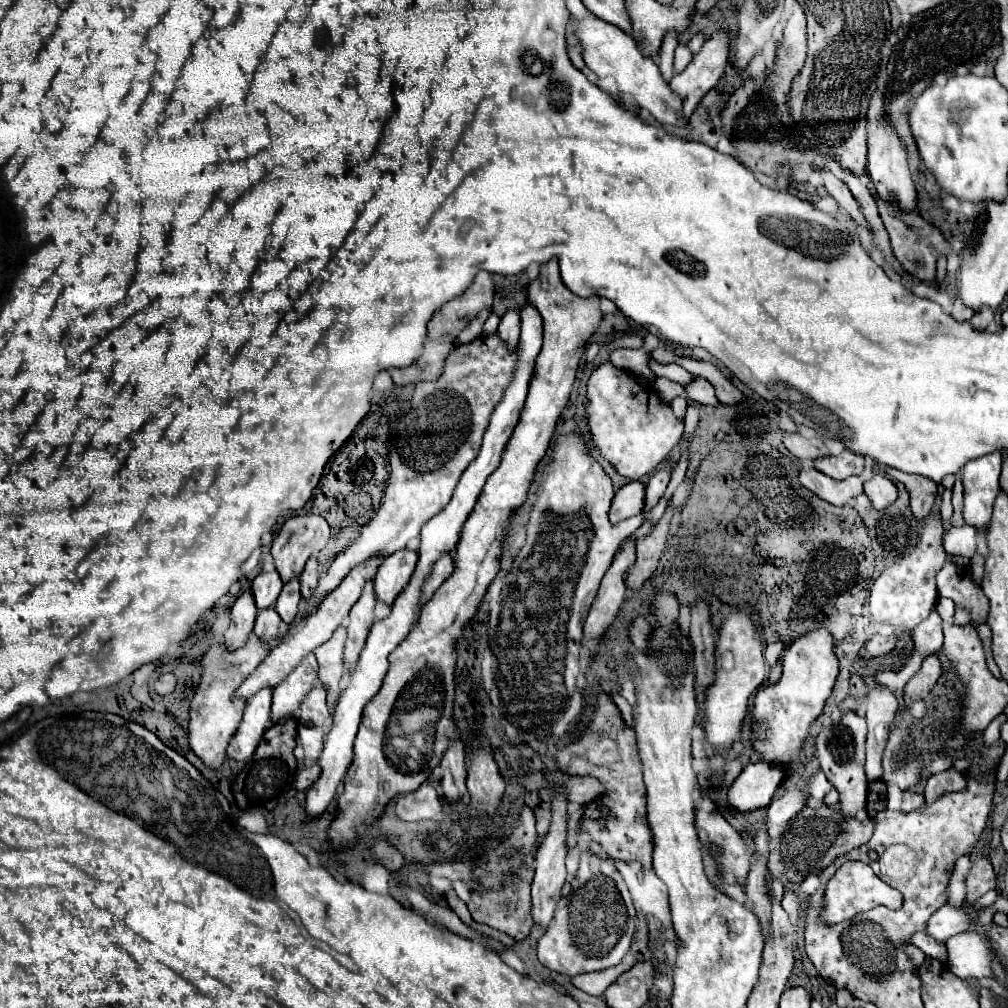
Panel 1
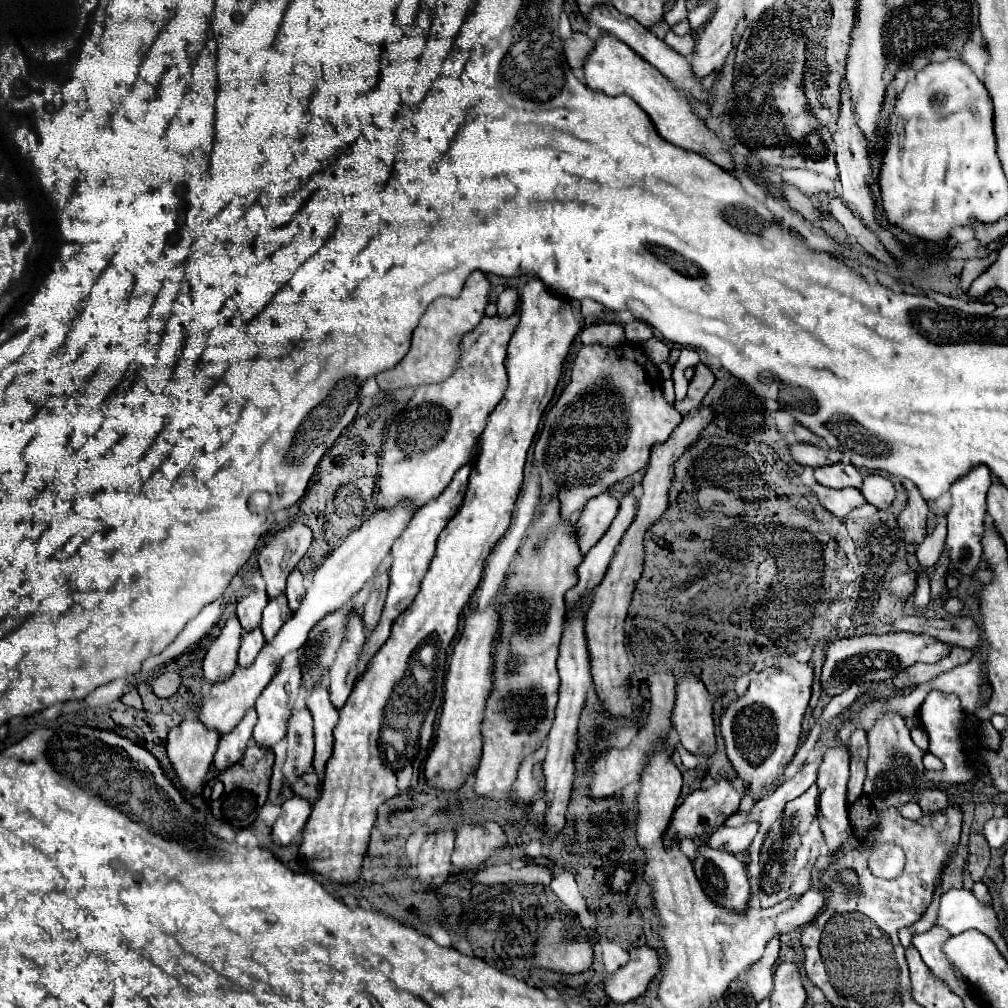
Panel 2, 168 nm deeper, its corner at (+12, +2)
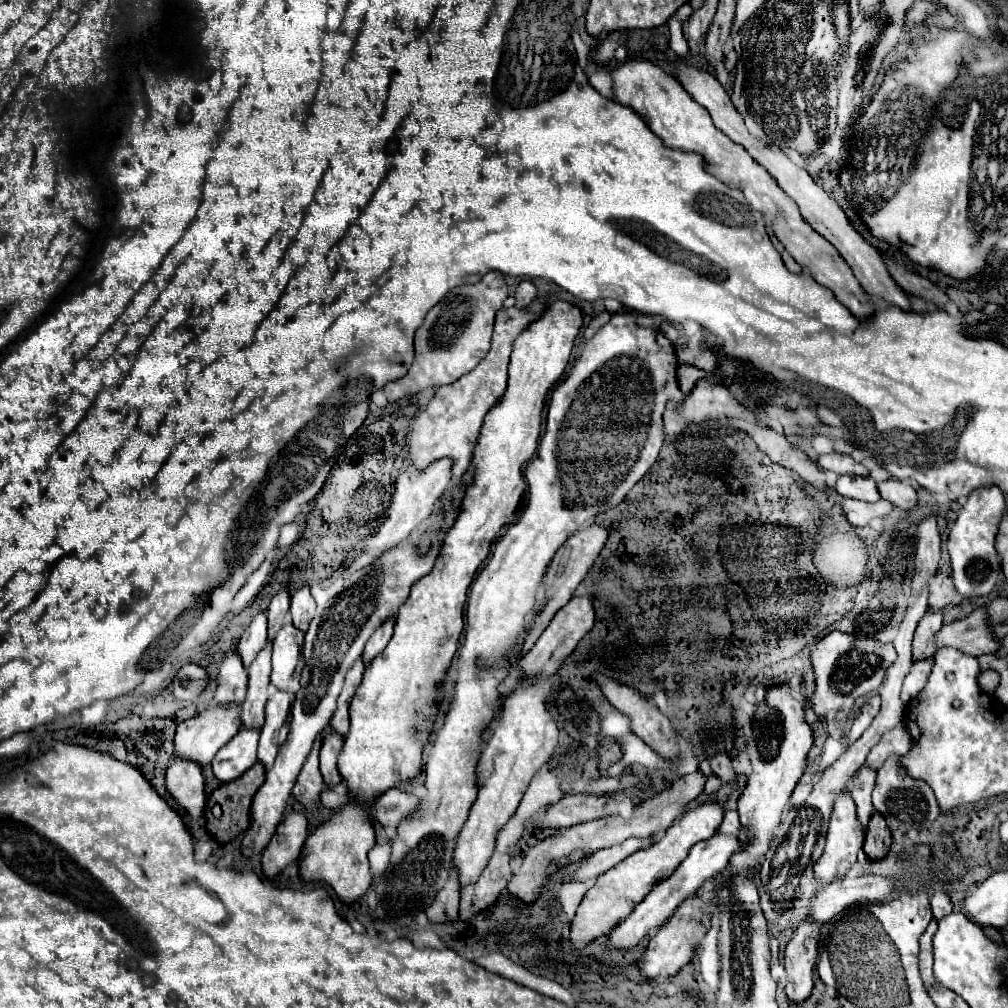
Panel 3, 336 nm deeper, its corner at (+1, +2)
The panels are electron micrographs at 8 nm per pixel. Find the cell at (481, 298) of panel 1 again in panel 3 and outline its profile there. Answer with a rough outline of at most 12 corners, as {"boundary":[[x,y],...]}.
{"boundary":[[494,270],[458,286],[416,330],[396,402],[468,374],[490,348],[508,288]]}

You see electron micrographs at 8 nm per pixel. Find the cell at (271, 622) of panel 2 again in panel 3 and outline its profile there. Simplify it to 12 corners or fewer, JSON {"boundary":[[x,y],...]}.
{"boundary":[[284,624],[274,636],[272,684],[298,692],[294,676],[304,632]]}

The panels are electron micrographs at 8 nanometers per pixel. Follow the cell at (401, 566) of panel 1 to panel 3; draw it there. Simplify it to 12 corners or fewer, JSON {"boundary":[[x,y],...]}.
{"boundary":[[394,616],[378,626],[366,642],[366,662],[386,648],[394,632]]}

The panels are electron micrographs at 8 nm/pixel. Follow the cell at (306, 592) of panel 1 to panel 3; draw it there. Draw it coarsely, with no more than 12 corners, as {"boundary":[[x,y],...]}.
{"boundary":[[308,586],[292,594],[290,614],[294,626],[308,630],[316,610]]}

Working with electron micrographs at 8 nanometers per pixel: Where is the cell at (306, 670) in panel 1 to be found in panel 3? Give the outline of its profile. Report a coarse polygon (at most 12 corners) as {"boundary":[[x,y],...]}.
{"boundary":[[292,692],[266,704],[258,760],[270,768],[290,732]]}

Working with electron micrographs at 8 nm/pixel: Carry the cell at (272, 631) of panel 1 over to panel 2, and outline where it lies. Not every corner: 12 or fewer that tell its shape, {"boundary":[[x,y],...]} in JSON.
{"boundary":[[259,628],[245,632],[239,648],[239,666],[251,666],[263,648]]}

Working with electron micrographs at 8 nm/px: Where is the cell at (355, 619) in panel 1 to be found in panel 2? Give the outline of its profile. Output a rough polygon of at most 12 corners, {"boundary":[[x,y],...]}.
{"boundary":[[351,612],[347,640],[329,670],[329,696],[343,708],[357,680],[365,626]]}

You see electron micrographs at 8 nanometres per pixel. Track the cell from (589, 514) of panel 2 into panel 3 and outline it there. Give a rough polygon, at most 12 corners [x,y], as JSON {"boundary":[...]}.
{"boundary":[[608,526],[576,532],[548,568],[544,602],[524,654],[574,596],[608,540]]}

